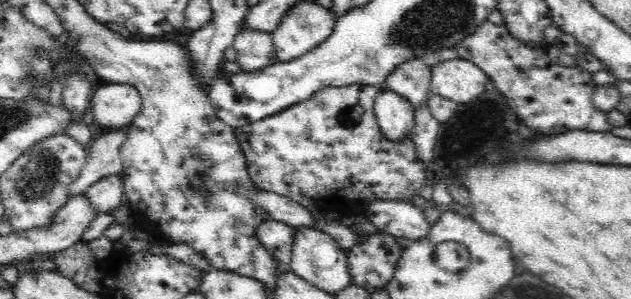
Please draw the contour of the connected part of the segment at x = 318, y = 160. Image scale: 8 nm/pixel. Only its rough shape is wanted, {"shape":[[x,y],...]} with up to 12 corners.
{"shape":[[383,86],[323,87],[235,128],[254,186],[319,216],[431,183]]}

